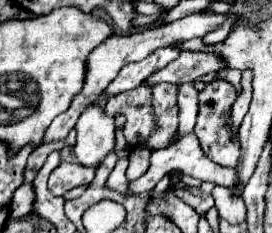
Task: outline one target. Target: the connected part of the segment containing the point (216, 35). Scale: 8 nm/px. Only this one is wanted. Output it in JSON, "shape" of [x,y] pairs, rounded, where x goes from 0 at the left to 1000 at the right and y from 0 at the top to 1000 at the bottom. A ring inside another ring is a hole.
{"shape":[[[853,82],[831,86],[816,112],[757,146],[757,155],[746,159],[750,180],[757,180],[757,189],[794,189],[820,176],[838,155],[857,103]]]}

